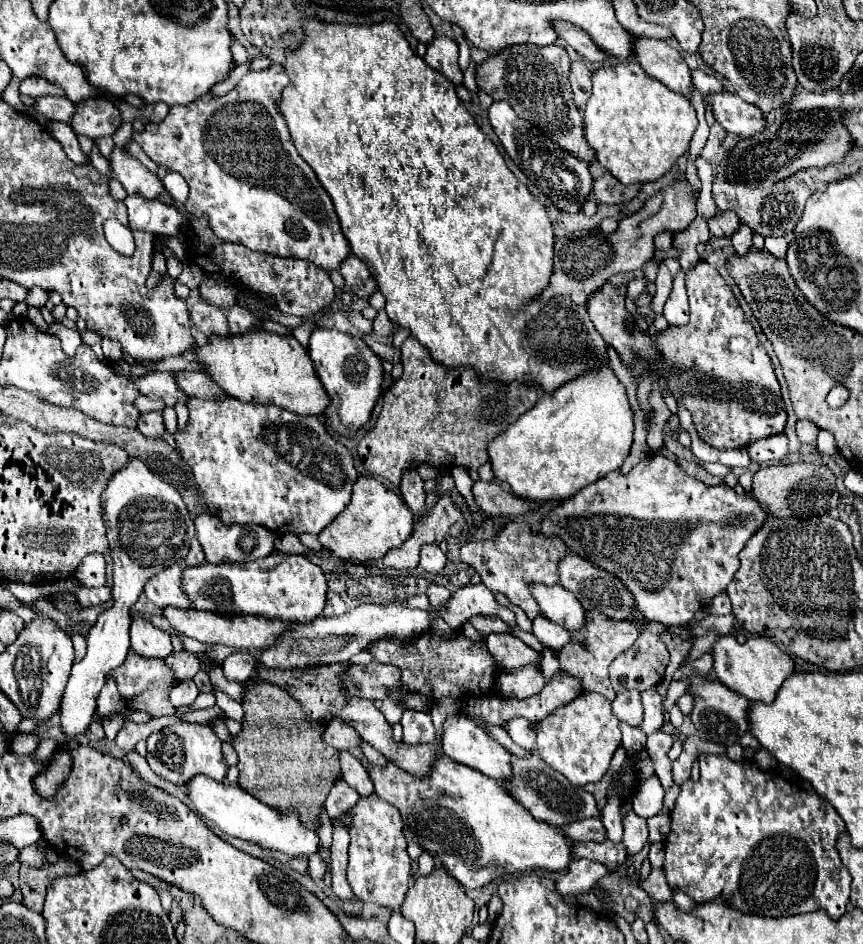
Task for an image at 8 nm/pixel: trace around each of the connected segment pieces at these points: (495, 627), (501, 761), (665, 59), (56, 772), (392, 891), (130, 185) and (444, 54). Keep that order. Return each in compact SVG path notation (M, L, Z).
M474 615L472 619L468 619L478 633L482 635L490 635L490 633L512 633L512 629L500 619L500 617L482 617L482 615Z
M452 715L446 719L444 723L444 735L442 735L442 743L444 743L444 755L450 757L456 763L462 763L466 767L472 767L480 773L484 773L486 777L494 779L494 781L508 781L512 779L512 761L510 761L510 753L496 743L492 737L488 737L486 731L482 731L480 727L476 727L476 723L464 715Z
M638 37L634 43L634 55L634 59L648 75L658 79L672 91L688 97L696 89L692 83L690 67L682 59L680 51L670 47L666 41Z
M68 751L56 753L52 759L52 765L34 779L34 787L40 795L44 795L44 797L54 795L56 789L64 783L64 779L68 777L68 767L72 765L72 759L68 759L68 757L70 757Z
M374 793L370 797L358 799L358 803L350 809L352 825L350 825L350 849L348 849L348 881L360 901L372 901L382 907L400 909L404 895L410 885L410 863L412 859L406 853L404 839L404 823L396 807L380 801Z
M116 147L112 151L110 159L114 179L118 179L128 195L140 195L144 199L156 199L156 197L166 197L164 183L150 173L142 163L138 163L134 157L130 157L124 149Z
M434 37L430 43L428 43L428 51L424 55L424 61L444 73L452 83L456 85L462 85L464 81L464 73L462 69L458 67L458 43L450 37Z

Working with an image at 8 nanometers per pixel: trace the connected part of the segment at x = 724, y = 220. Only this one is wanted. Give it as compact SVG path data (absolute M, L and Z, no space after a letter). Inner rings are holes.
M734 211L718 213L716 217L712 217L708 221L708 227L714 237L732 237L736 233L736 229L740 227L740 219Z

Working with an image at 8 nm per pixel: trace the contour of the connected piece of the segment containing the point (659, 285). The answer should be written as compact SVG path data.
M661 264L655 281L656 291L652 296L650 305L651 310L655 315L663 314L664 304L672 290L673 277L666 265Z

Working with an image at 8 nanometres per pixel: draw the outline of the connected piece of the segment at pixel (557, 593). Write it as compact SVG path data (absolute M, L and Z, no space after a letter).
M532 585L530 591L536 597L542 613L548 615L550 621L554 621L566 629L584 627L586 609L580 605L578 599L574 599L574 595L568 589L564 589L560 585L554 585L554 587Z

